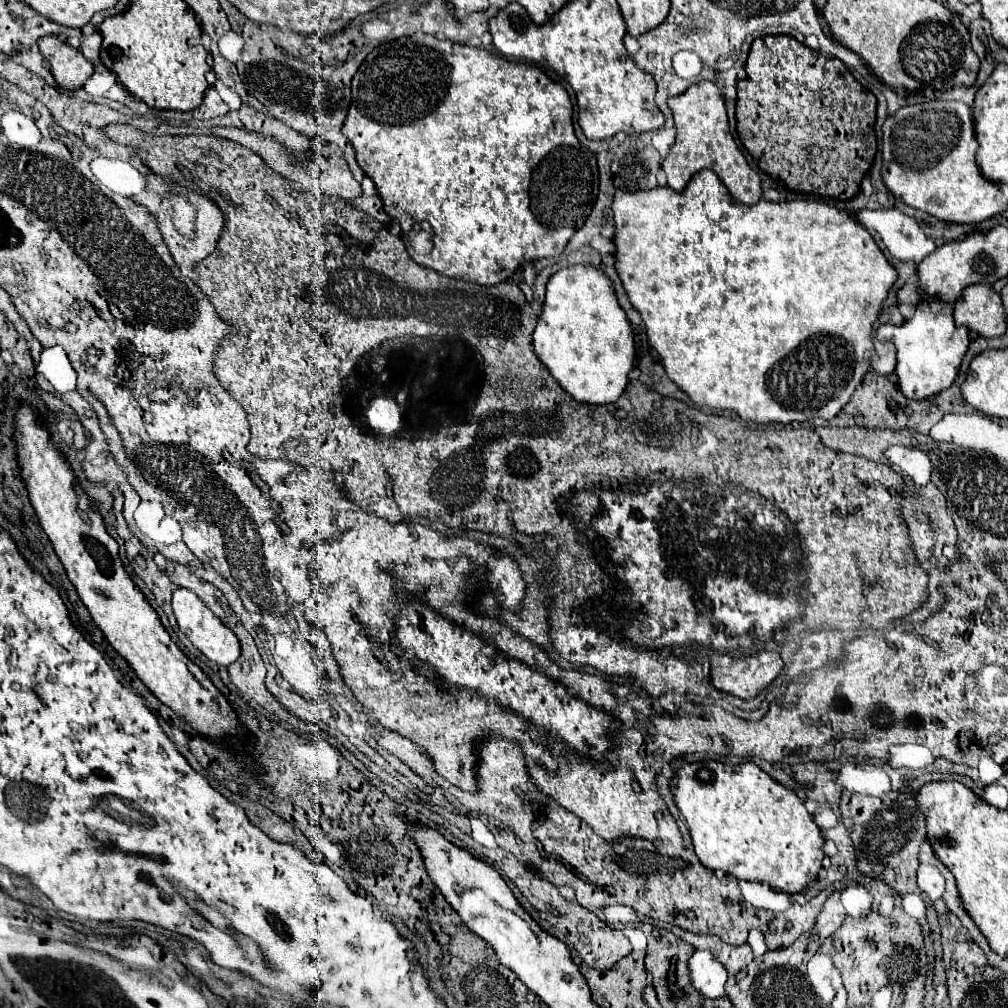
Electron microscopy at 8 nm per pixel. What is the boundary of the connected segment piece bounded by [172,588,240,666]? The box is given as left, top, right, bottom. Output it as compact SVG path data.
M176 588L174 596L172 596L172 608L178 620L178 628L188 636L188 640L214 664L218 666L230 666L232 662L236 662L240 658L240 644L238 638L234 636L234 632L230 628L226 628L212 610L208 610L204 606L204 602L186 588Z

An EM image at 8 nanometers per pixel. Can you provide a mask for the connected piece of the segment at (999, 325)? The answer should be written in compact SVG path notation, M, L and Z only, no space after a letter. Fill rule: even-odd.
M988 284L964 288L954 304L954 322L984 338L1002 336L1006 330L1006 314L1000 296Z

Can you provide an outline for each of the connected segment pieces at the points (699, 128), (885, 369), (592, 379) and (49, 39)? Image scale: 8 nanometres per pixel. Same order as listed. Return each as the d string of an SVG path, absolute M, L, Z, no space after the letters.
M702 80L694 86L690 86L686 92L672 96L668 100L668 106L674 114L676 122L676 142L670 148L668 156L662 162L662 170L666 172L668 186L676 192L684 190L688 180L702 168L708 168L718 174L718 178L724 182L724 186L730 190L730 194L742 202L742 204L756 204L762 198L762 188L760 188L760 176L748 166L744 154L736 146L730 126L728 126L728 116L726 116L726 106L724 98L714 82Z
M874 336L874 348L876 348L876 358L872 360L872 368L882 376L892 374L896 368L896 350L892 348L892 344L880 344Z
M588 266L562 268L550 276L544 308L532 334L532 348L542 366L576 402L596 406L616 402L622 396L634 366L632 326L608 278Z
M44 36L40 42L40 54L50 62L50 70L64 90L78 90L92 76L92 64L72 46L60 42L56 36Z

